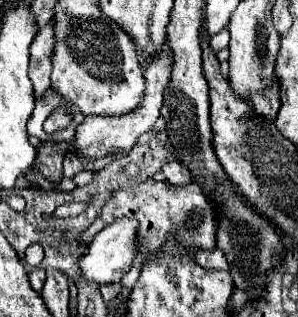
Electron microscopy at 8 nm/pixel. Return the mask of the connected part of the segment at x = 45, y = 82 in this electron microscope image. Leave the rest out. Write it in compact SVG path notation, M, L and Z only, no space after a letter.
M48 23L38 31L30 47L30 81L32 81L36 99L38 95L44 95L44 91L50 87L52 45L54 45L54 29L52 29L52 23Z

